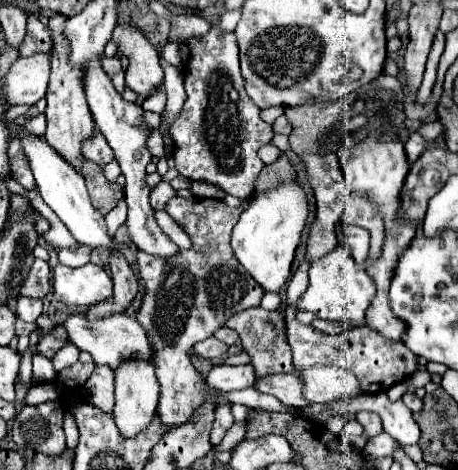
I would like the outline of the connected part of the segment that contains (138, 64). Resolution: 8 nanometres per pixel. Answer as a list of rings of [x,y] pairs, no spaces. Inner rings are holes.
[[[118,23],[112,39],[118,43],[118,51],[130,59],[126,71],[126,85],[138,95],[150,97],[152,89],[162,83],[162,67],[160,55],[154,45],[132,25]]]

